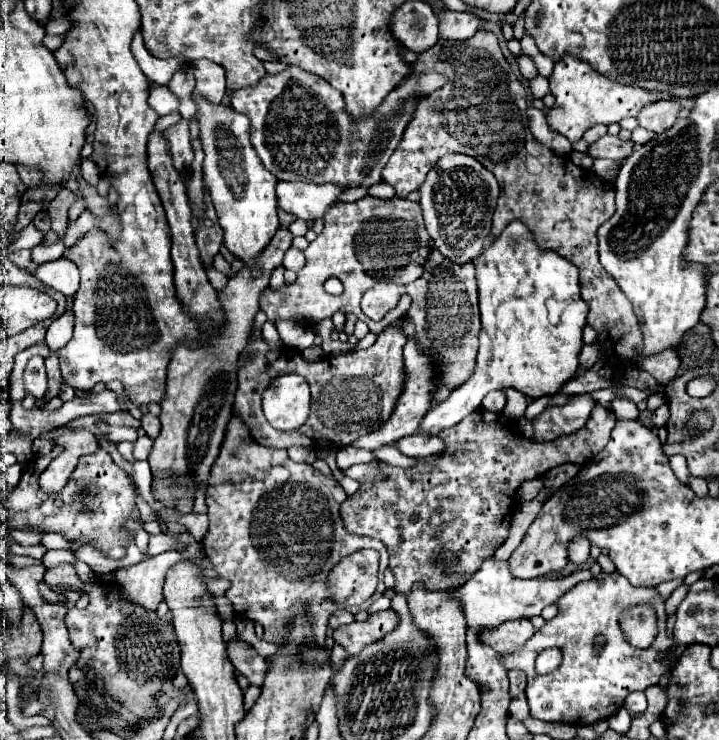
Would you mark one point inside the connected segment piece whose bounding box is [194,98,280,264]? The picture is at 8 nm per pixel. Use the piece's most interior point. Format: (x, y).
(242, 190)

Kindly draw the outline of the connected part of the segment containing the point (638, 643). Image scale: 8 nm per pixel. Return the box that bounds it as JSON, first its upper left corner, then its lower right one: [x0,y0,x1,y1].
[620,605,656,648]

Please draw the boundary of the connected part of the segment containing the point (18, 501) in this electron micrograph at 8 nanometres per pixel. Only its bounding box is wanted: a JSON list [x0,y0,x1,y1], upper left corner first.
[4,446,136,560]

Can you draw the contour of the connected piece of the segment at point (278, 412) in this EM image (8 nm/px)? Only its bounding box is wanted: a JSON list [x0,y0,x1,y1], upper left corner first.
[262,376,310,430]

